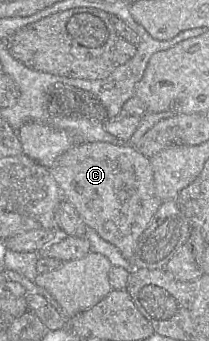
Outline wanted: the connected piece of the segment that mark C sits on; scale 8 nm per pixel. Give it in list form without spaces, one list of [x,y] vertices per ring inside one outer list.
[[[99,141],[87,142],[73,146],[48,169],[59,186],[63,198],[75,207],[85,225],[95,230],[101,238],[116,246],[124,258],[131,260],[139,238],[162,202],[156,193],[150,158],[141,154],[130,143],[117,145]]]

